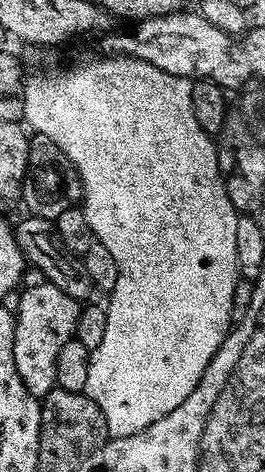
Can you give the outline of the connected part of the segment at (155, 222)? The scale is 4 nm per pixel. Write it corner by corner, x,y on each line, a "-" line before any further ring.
98,57
92,62
71,66
56,78
51,74
28,77
23,118
35,134
44,134
46,138
53,140
53,144
57,144
57,148
61,148
61,152
65,152
65,156
69,156
69,160
75,165
79,183
83,185
81,209
85,220
89,222
94,241
105,244
105,248
109,248
109,256
113,256
117,264
117,284
113,284
108,297
111,299
105,302
105,336
102,337
101,344
97,344
97,348
91,351
89,380
85,393
97,404
97,408
101,408
108,435
111,438
124,438
149,428
149,424
161,420
161,416
169,416
173,408
181,408
181,404
185,404
189,397
189,392
193,392
201,376
205,376
209,360
213,360
217,348
221,348
221,344
227,339
227,333
233,325
233,292
235,285
241,280
237,264
237,220
240,215
233,208
233,204
229,204
229,196
225,196
216,139
207,134
205,128
197,124
197,116
193,116
192,79
161,72
161,68
153,68
153,64
145,64
140,58

